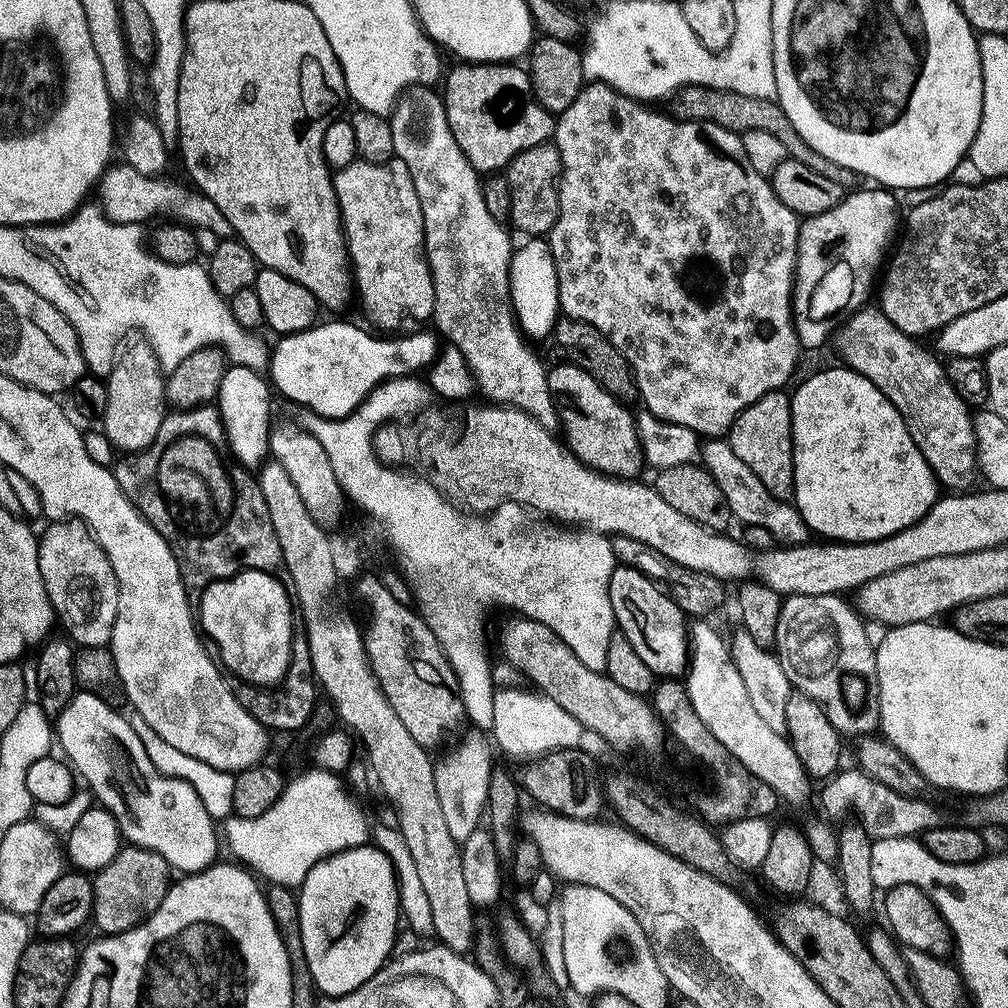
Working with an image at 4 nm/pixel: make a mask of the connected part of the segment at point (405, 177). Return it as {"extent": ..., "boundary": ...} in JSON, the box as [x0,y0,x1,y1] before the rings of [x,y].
{"extent":[334,159,434,334],"boundary":[[[392,159],[388,164],[366,164],[355,162],[337,171],[334,176],[336,182],[336,197],[340,203],[340,220],[344,224],[344,237],[348,243],[348,257],[352,260],[354,284],[358,289],[358,304],[364,307],[368,320],[376,328],[381,328],[381,333],[392,334],[395,328],[408,324],[411,320],[428,320],[434,317],[434,278],[428,265],[428,255],[424,253],[424,215],[422,214],[422,202],[418,202],[418,190],[414,186],[414,178],[406,166],[406,162]]]}

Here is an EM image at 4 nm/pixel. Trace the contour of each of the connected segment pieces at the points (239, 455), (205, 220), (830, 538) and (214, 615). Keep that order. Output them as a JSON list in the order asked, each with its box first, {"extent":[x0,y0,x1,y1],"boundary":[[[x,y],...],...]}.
[{"extent":[216,365,272,470],"boundary":[[[233,365],[225,373],[216,399],[220,416],[224,422],[224,433],[228,439],[233,459],[249,470],[259,469],[271,451],[270,412],[272,410],[272,388],[269,381],[252,368]]]},{"extent":[98,166,236,242],"boundary":[[[127,166],[109,167],[105,172],[103,180],[98,185],[98,196],[104,199],[102,203],[103,211],[109,220],[116,224],[138,224],[143,225],[144,220],[152,220],[159,212],[173,212],[177,221],[199,230],[209,228],[214,230],[214,234],[221,242],[228,242],[236,236],[234,226],[230,226],[230,221],[226,219],[226,214],[214,206],[214,202],[205,200],[199,194],[187,192],[180,184],[175,184],[169,178],[157,178],[155,176],[143,176],[138,170]]]},{"extent":[792,366,940,544],"boundary":[[[847,366],[841,368],[828,368],[817,376],[812,376],[792,396],[792,437],[794,438],[794,454],[796,455],[796,490],[794,503],[800,509],[802,518],[808,524],[809,533],[818,535],[828,542],[839,542],[841,544],[870,544],[874,541],[885,540],[902,530],[916,525],[918,521],[929,513],[940,499],[940,483],[930,470],[925,456],[917,448],[917,443],[910,437],[909,428],[905,420],[899,414],[892,403],[887,400],[878,387],[868,381],[865,376],[853,372]]]},{"extent":[198,570,296,688],"boundary":[[[265,570],[242,571],[229,580],[214,584],[214,595],[210,589],[201,595],[201,612],[198,622],[203,633],[218,646],[221,652],[221,665],[231,674],[254,686],[274,688],[281,685],[291,664],[292,642],[296,638],[292,630],[294,602],[287,588],[274,576]]]}]

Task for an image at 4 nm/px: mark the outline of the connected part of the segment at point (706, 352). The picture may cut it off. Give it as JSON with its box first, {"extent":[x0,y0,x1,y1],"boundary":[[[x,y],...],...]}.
{"extent":[550,82,802,438],"boundary":[[[592,82],[585,87],[584,93],[578,98],[578,102],[574,102],[574,106],[570,106],[570,110],[566,110],[559,117],[554,143],[557,150],[560,151],[564,170],[560,174],[560,217],[550,233],[552,257],[556,260],[558,276],[566,276],[566,274],[596,274],[596,258],[600,258],[600,250],[634,250],[634,260],[650,260],[650,290],[636,290],[636,300],[576,300],[576,304],[568,306],[563,315],[567,319],[586,322],[590,326],[594,326],[594,330],[598,330],[603,334],[627,358],[628,364],[633,372],[636,373],[636,387],[639,399],[641,401],[644,399],[643,407],[651,412],[653,416],[656,416],[662,422],[670,422],[674,426],[686,426],[686,430],[694,430],[696,435],[701,438],[724,438],[731,433],[736,419],[750,406],[754,406],[754,402],[766,398],[766,394],[771,392],[787,389],[789,387],[787,384],[791,382],[792,375],[795,374],[796,367],[800,364],[802,349],[798,342],[796,324],[792,321],[792,291],[796,285],[796,263],[798,262],[798,242],[800,241],[802,220],[801,217],[794,214],[794,210],[790,210],[790,206],[782,206],[782,202],[778,202],[778,194],[774,194],[771,179],[758,174],[758,170],[754,170],[754,166],[750,166],[750,158],[746,158],[746,146],[741,133],[731,132],[717,124],[703,124],[701,120],[677,120],[675,115],[668,114],[668,116],[663,116],[662,113],[655,112],[652,108],[655,107],[645,106],[639,100],[632,100],[628,96],[623,96],[615,88],[609,88],[606,84]]]}

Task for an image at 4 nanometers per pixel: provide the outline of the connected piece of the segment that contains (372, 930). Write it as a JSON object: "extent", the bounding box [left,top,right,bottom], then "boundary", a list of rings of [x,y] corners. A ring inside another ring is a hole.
{"extent":[299,846,402,998],"boundary":[[[373,846],[352,848],[324,860],[299,889],[304,953],[317,993],[328,998],[354,994],[393,959],[396,931],[402,928],[398,868]]]}

